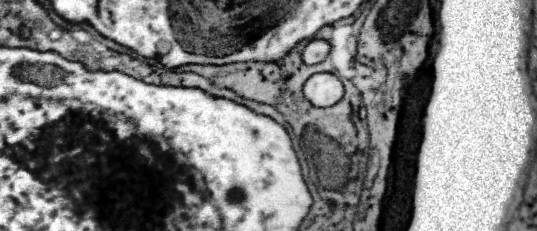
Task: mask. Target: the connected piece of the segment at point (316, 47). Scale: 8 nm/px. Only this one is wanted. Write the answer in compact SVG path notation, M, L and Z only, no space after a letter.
M310 40L302 52L306 64L320 64L330 54L330 44L326 40Z

